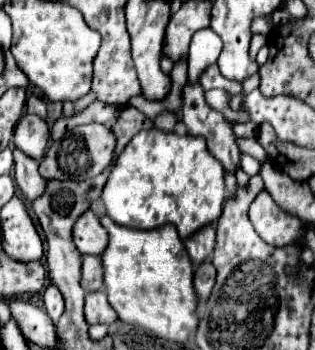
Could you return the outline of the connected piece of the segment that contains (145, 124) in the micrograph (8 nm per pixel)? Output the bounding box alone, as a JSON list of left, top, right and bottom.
[112,107,154,155]

